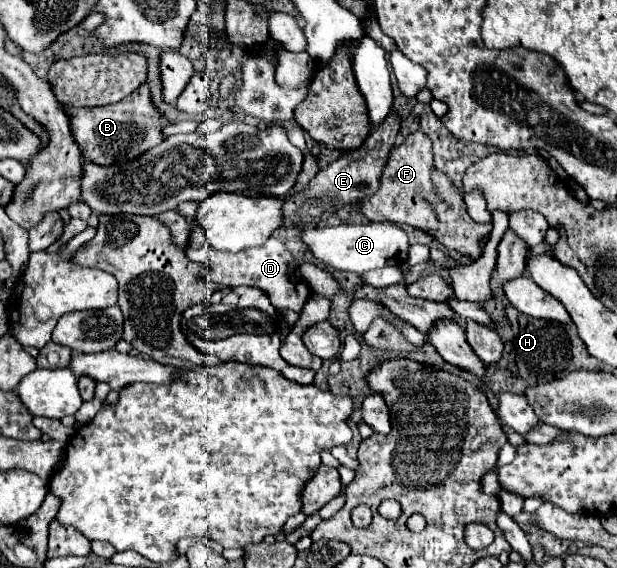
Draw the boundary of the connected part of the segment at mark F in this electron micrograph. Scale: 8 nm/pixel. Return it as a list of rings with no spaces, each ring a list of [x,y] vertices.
[[[416,131],[410,133],[400,147],[394,147],[388,155],[386,167],[382,171],[380,187],[374,195],[362,201],[362,213],[370,221],[390,221],[398,225],[412,225],[434,239],[438,239],[446,249],[456,249],[470,259],[482,255],[480,239],[490,233],[490,225],[476,223],[468,211],[464,199],[456,193],[450,179],[436,171],[432,165],[432,143],[430,139]]]

